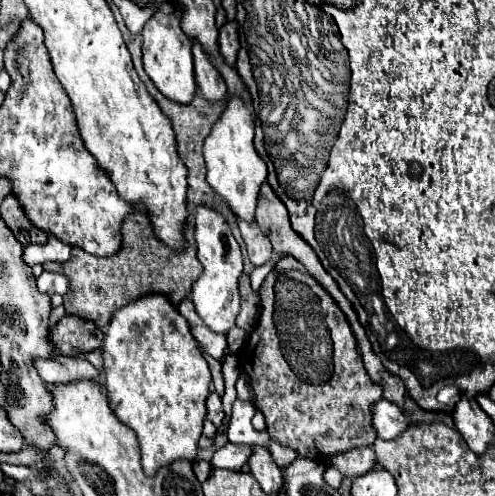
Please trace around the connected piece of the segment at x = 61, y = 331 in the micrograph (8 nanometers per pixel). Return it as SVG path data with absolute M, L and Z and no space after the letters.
M62 317L50 329L50 343L60 355L84 355L102 347L104 333L94 327L94 323L78 317Z

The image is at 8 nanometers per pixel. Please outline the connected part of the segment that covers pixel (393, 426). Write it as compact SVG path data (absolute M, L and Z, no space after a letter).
M380 399L372 407L372 429L376 431L378 439L396 439L408 427L408 415L394 403Z

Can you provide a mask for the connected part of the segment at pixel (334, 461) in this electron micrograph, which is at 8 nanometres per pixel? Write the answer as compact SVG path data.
M360 447L354 451L338 453L330 459L330 465L336 467L348 479L360 477L374 467L374 449L372 447Z

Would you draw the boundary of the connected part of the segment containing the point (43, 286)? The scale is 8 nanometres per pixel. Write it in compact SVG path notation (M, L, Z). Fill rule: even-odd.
M42 273L40 277L38 277L38 291L42 291L42 293L48 293L48 295L52 295L52 293L68 293L70 291L70 279L66 277L66 275L60 275L60 273Z

